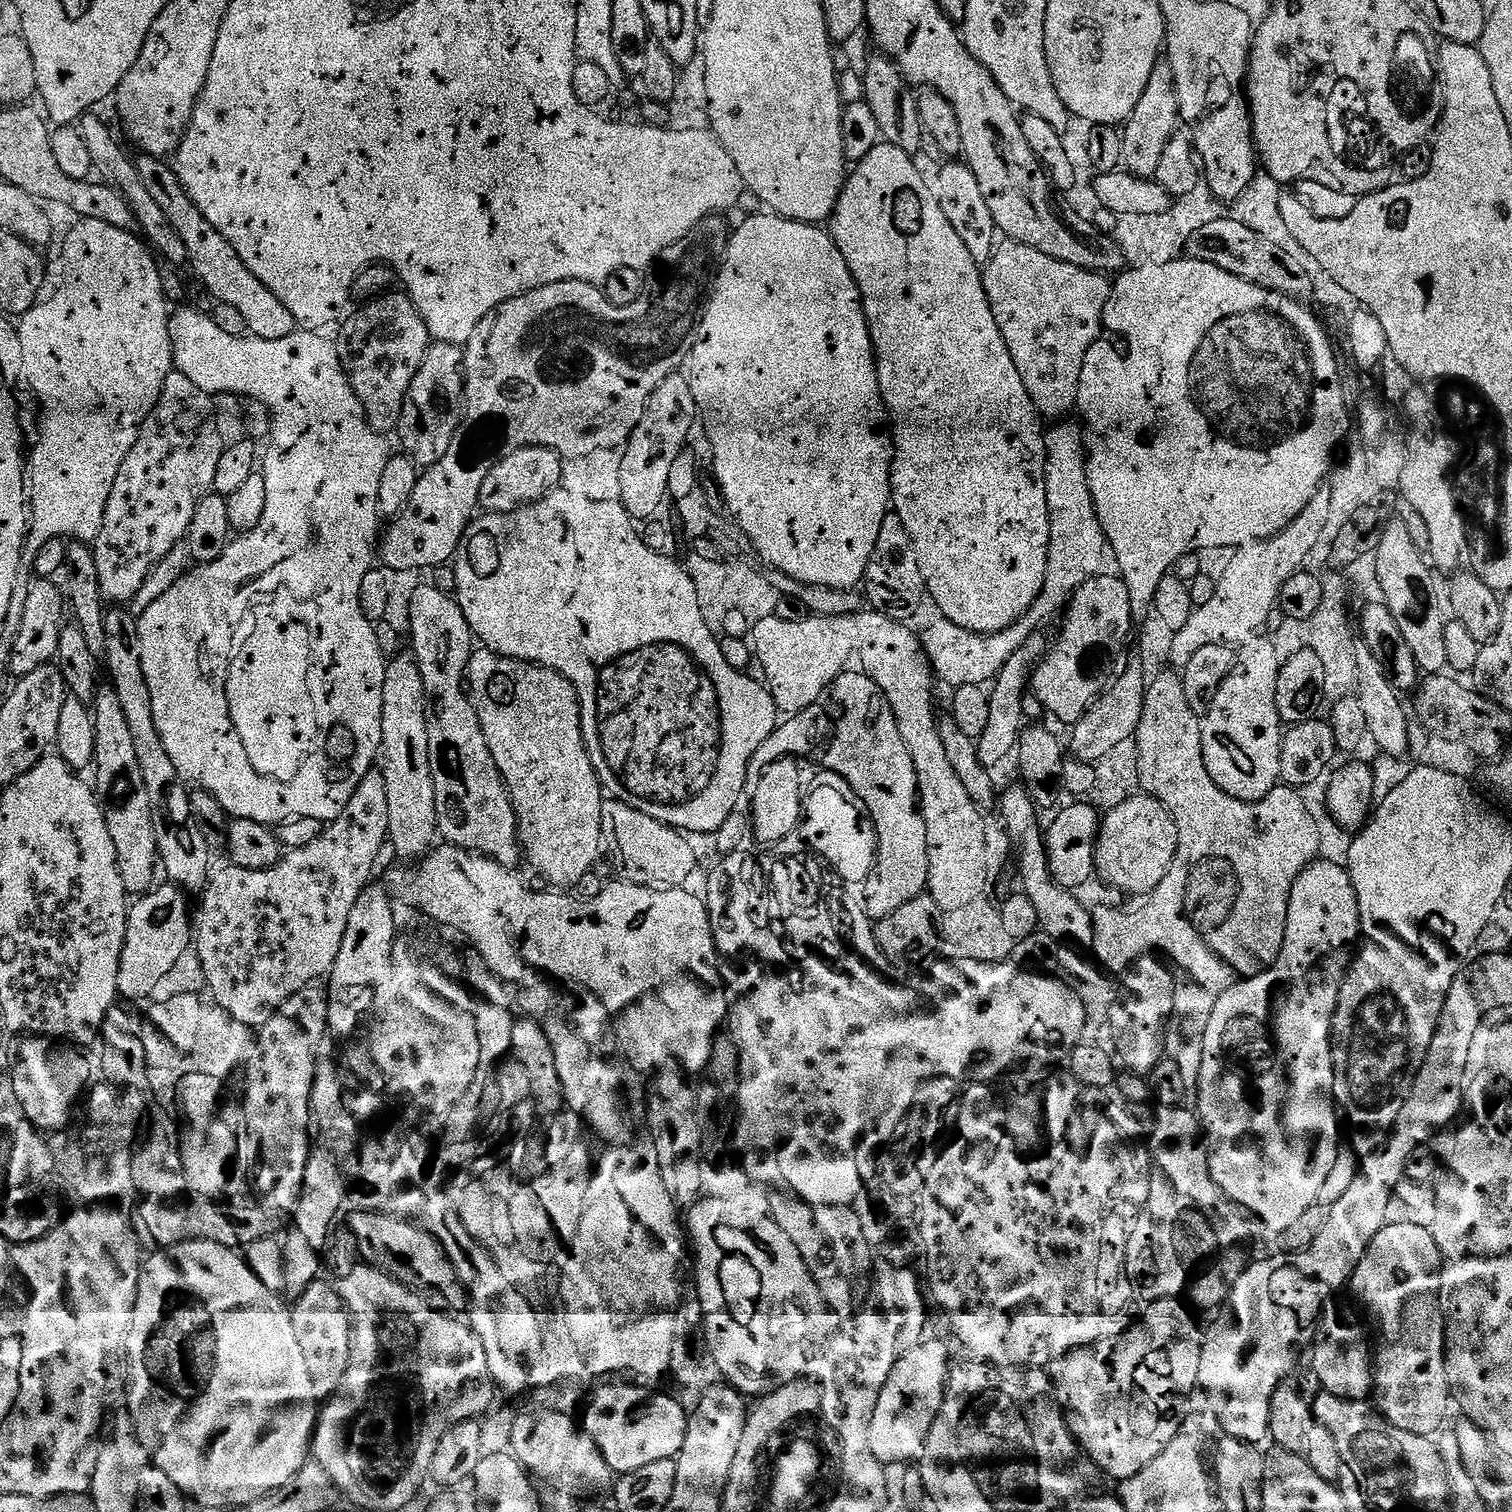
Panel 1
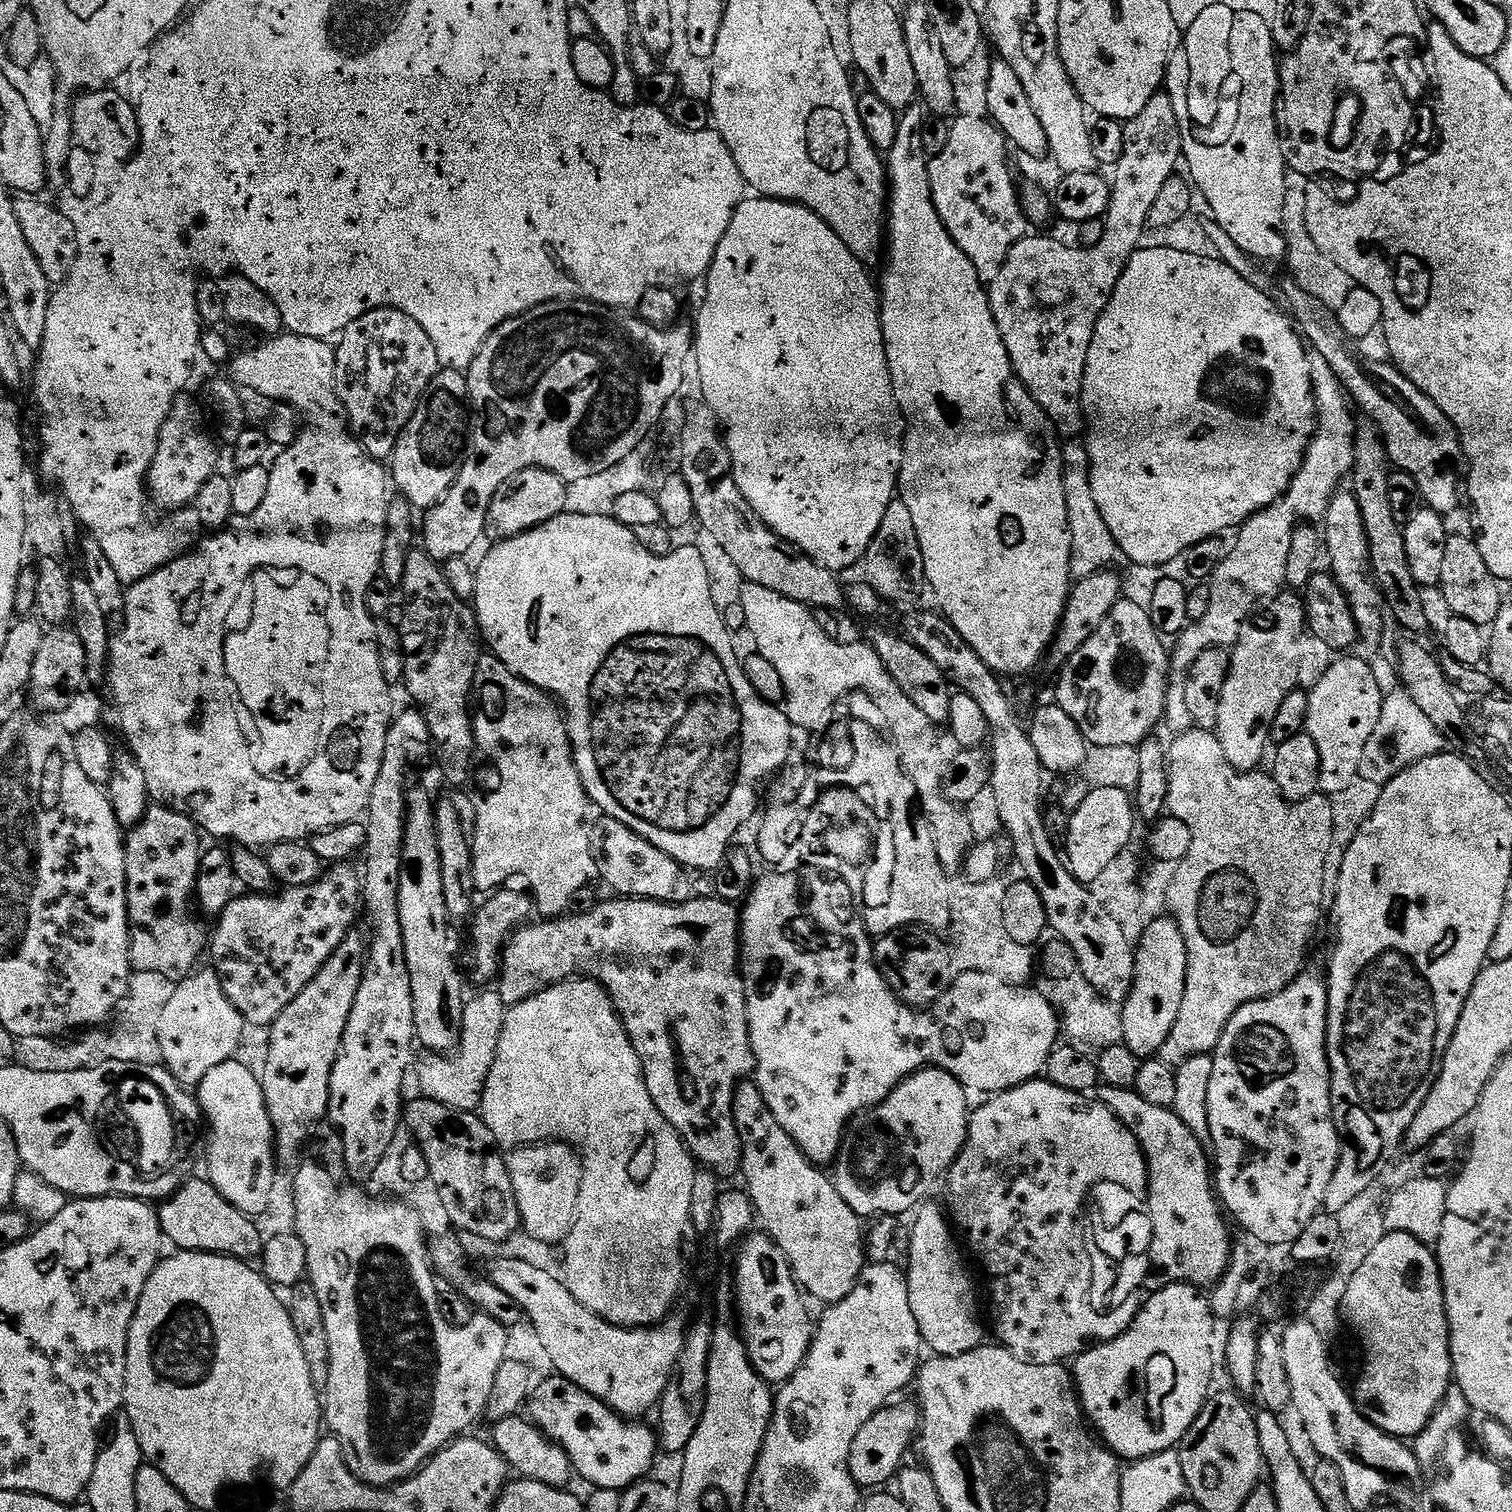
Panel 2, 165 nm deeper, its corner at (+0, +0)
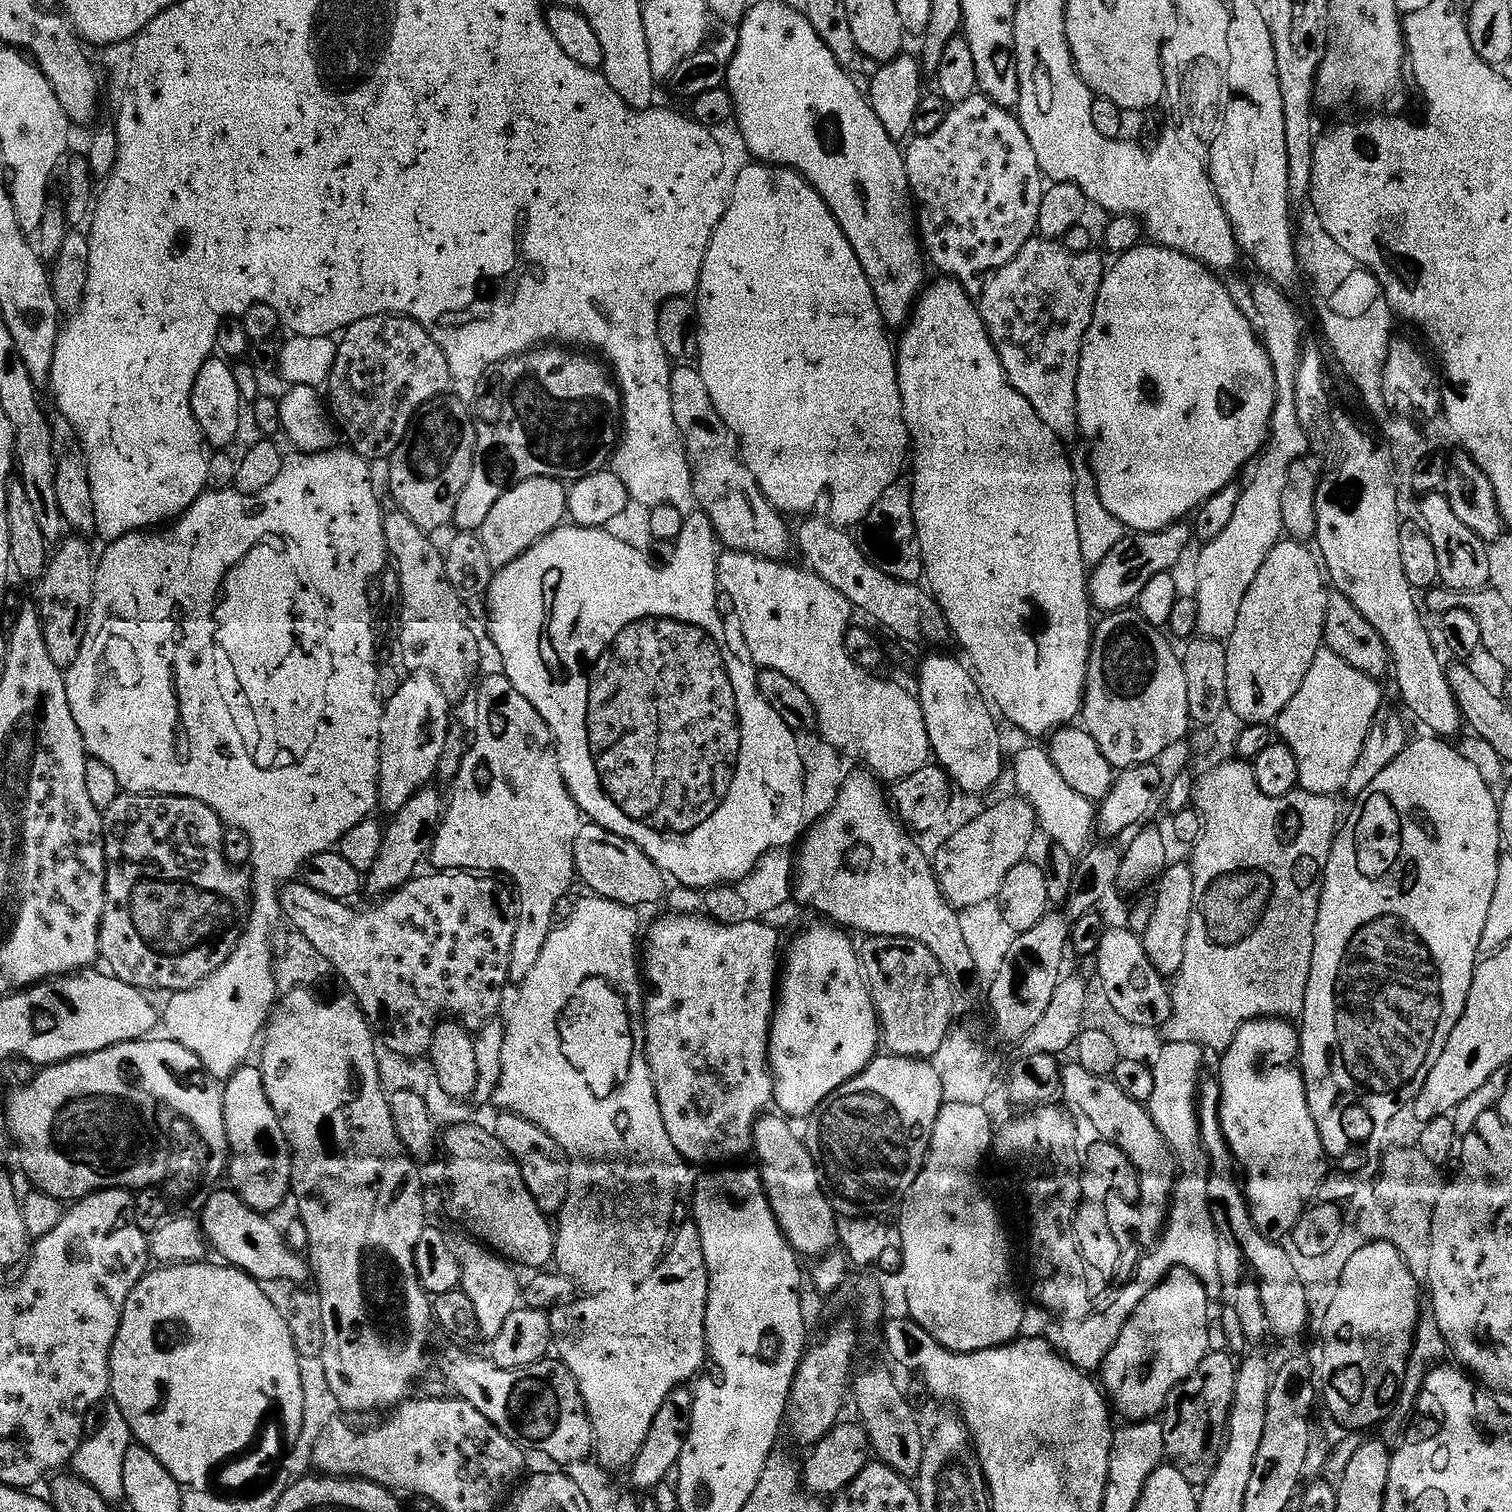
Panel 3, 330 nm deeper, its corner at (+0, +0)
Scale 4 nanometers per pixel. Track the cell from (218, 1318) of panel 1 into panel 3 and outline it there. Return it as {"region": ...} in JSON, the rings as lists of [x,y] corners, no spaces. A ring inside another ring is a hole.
{"region":[[[197,1262],[195,1264],[170,1264],[157,1267],[155,1270],[145,1274],[138,1286],[126,1298],[126,1310],[122,1314],[122,1322],[118,1326],[118,1334],[114,1338],[114,1346],[110,1354],[110,1374],[112,1383],[110,1385],[111,1399],[122,1410],[122,1418],[132,1431],[132,1439],[141,1444],[185,1489],[191,1484],[200,1484],[204,1480],[204,1472],[220,1460],[220,1456],[228,1456],[228,1452],[236,1452],[248,1436],[252,1436],[252,1428],[256,1428],[256,1420],[260,1420],[261,1414],[275,1411],[288,1416],[288,1432],[292,1436],[300,1436],[303,1426],[303,1392],[302,1377],[299,1373],[300,1356],[294,1350],[294,1338],[290,1338],[290,1330],[286,1322],[282,1322],[282,1314],[274,1310],[274,1302],[266,1298],[261,1281],[252,1279],[239,1268],[225,1266],[223,1263],[208,1264],[209,1262]]]}

